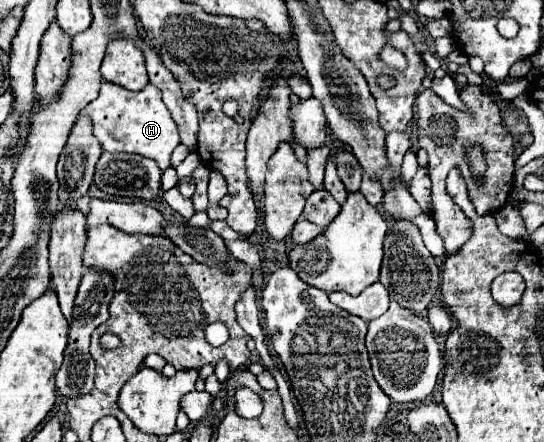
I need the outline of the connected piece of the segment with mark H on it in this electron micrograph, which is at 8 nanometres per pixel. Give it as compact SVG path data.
M101 82L99 96L89 102L81 114L93 120L93 134L107 152L135 152L145 158L153 158L161 170L167 170L171 164L171 152L179 146L177 126L163 104L161 90L147 84L139 92L125 90L113 82Z

